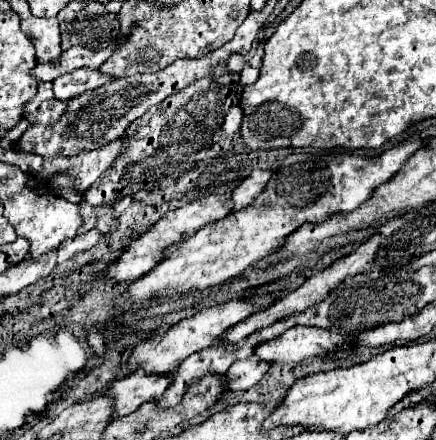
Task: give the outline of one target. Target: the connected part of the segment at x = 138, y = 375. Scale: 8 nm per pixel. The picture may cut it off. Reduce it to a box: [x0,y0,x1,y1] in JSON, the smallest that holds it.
[104,369,170,419]

